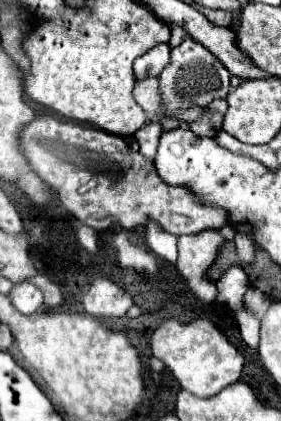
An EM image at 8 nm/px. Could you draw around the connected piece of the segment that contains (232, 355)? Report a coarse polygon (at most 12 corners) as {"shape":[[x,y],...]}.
{"shape":[[203,317],[164,321],[155,358],[201,398],[237,382],[243,354]]}

